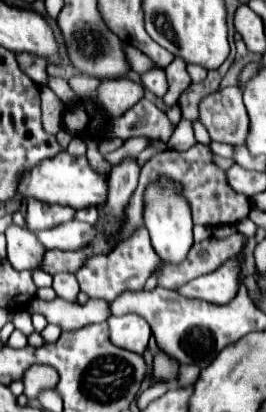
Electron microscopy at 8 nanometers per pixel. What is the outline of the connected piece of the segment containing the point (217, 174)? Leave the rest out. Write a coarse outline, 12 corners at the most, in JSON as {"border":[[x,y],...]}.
{"border":[[208,145],[166,149],[142,167],[118,241],[142,225],[144,187],[184,185],[192,219],[236,225],[250,199],[232,191]]}

